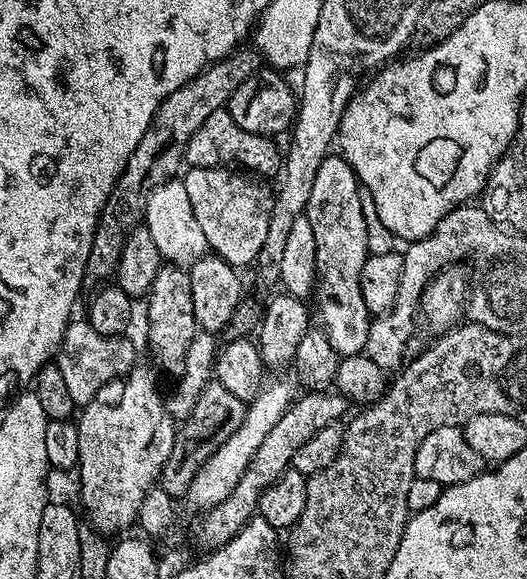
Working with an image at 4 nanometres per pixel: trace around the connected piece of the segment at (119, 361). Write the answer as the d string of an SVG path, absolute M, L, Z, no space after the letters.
M71 322L66 325L66 332L62 335L62 345L58 347L56 363L60 374L64 374L64 382L68 386L68 391L72 394L75 405L85 406L95 399L103 391L101 390L105 384L121 381L130 375L130 371L139 363L138 352L134 349L134 344L130 340L126 340L125 335L121 336L105 336L96 330L92 330L89 322Z

